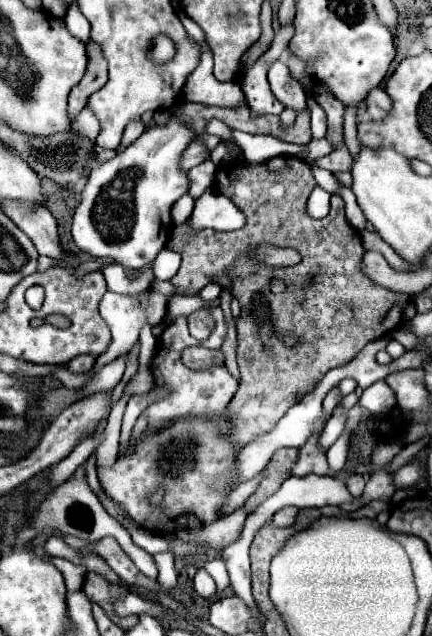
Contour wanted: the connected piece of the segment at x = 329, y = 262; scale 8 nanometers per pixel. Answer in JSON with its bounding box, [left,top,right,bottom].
[171,157,409,451]

